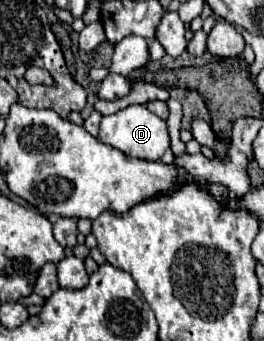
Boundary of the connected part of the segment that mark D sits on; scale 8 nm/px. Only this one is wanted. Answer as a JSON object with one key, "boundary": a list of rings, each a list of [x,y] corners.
{"boundary":[[[128,105],[126,109],[120,109],[114,115],[102,117],[98,139],[104,145],[110,145],[110,147],[122,151],[128,157],[138,157],[138,159],[146,159],[146,161],[160,161],[164,151],[170,147],[166,121],[156,117],[144,105]]]}

